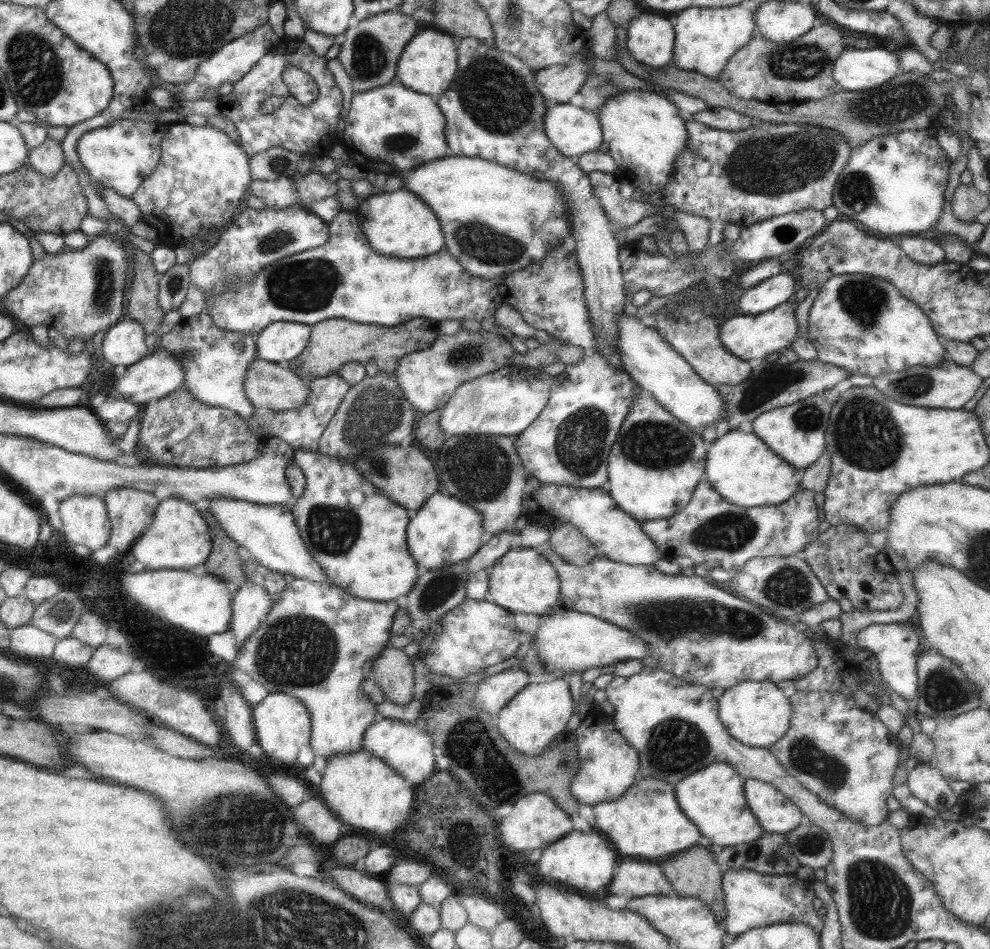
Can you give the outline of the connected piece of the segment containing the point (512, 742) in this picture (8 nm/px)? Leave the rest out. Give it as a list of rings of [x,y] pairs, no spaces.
[[[548,677],[543,683],[528,684],[496,716],[498,734],[512,750],[526,756],[538,756],[556,737],[562,735],[574,710],[568,682]]]

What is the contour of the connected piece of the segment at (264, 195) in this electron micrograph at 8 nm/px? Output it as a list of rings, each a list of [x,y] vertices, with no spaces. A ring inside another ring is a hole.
[[[284,176],[276,180],[253,180],[248,195],[262,198],[268,209],[282,210],[297,204],[301,206],[297,190],[297,179]]]

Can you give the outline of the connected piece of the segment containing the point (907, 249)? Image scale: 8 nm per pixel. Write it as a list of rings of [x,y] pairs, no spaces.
[[[928,235],[902,237],[901,240],[898,244],[902,247],[902,253],[918,264],[936,266],[946,262],[943,248]]]

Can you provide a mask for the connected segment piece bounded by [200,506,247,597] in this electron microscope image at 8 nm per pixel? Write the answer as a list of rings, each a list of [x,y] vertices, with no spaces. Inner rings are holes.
[[[204,506],[204,510],[200,514],[207,520],[209,533],[212,537],[212,550],[205,561],[206,572],[221,578],[233,597],[247,580],[239,555],[240,548],[234,540],[223,532],[209,508]]]

